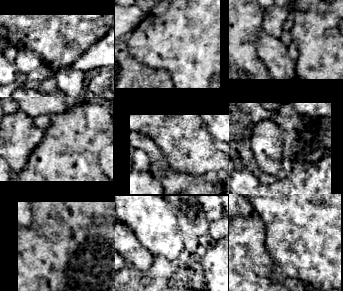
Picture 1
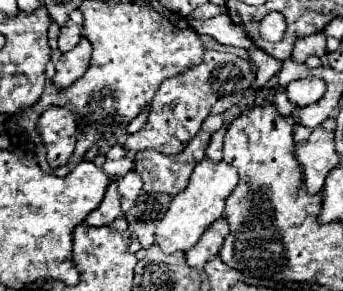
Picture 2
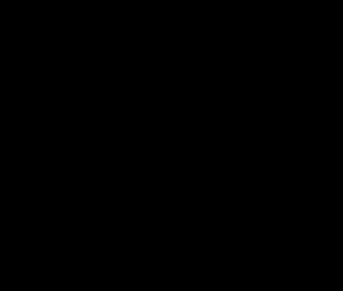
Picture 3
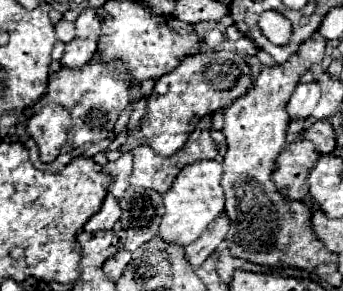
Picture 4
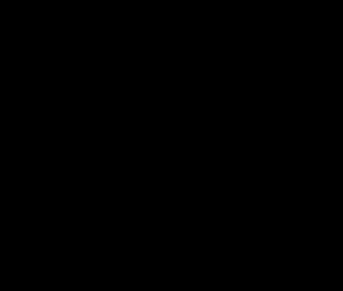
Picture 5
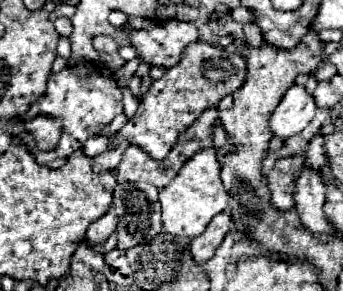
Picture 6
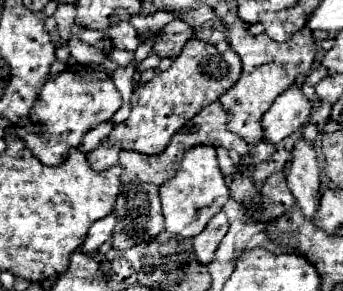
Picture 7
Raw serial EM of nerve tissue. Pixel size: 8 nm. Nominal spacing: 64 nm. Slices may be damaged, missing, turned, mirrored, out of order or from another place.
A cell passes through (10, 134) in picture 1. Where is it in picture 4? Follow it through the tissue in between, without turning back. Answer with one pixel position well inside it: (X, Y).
(294, 164)

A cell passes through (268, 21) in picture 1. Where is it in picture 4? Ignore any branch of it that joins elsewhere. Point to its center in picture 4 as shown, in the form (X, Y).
(66, 30)

